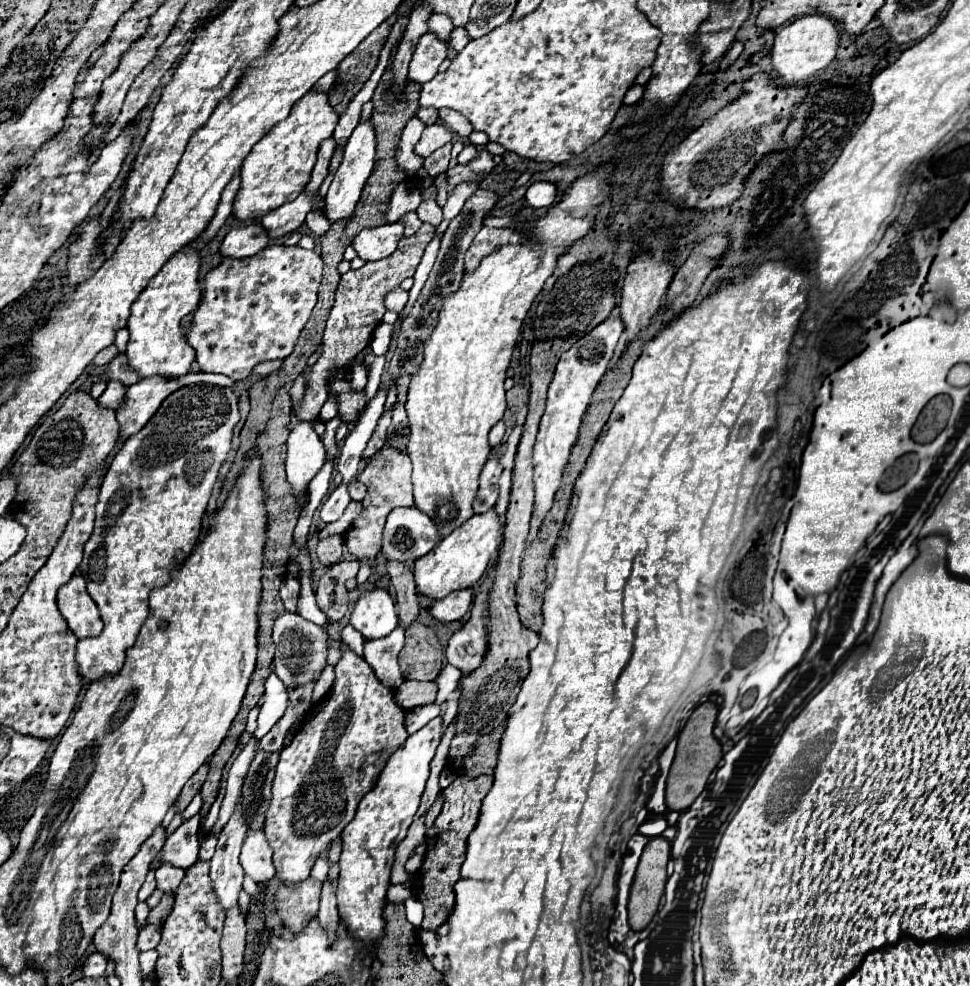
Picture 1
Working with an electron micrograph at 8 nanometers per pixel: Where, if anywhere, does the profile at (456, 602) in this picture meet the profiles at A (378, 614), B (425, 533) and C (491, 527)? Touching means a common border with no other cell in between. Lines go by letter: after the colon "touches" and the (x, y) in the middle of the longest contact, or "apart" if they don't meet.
A: apart
B: apart
C: touches (452, 593)

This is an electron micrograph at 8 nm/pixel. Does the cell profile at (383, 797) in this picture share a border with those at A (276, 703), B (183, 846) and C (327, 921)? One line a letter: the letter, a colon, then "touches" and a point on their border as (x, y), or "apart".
A: apart
B: apart
C: touches (336, 901)

